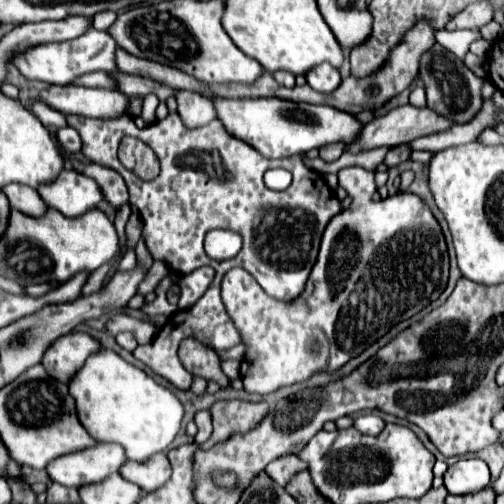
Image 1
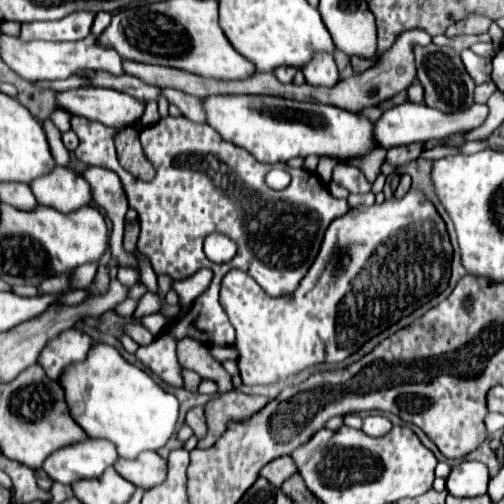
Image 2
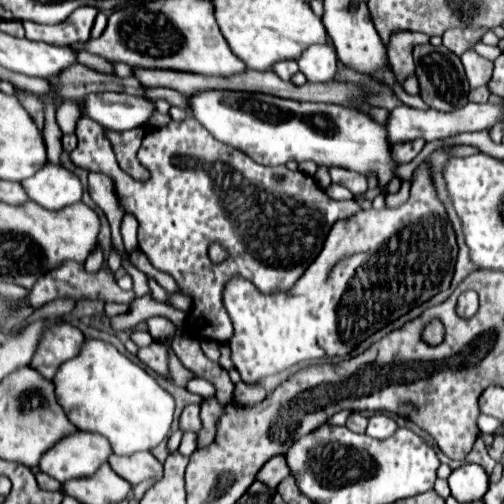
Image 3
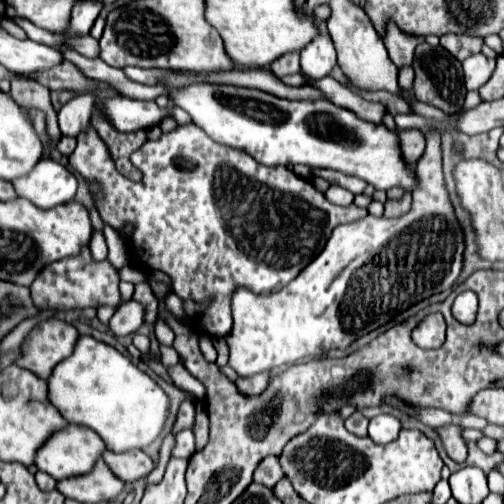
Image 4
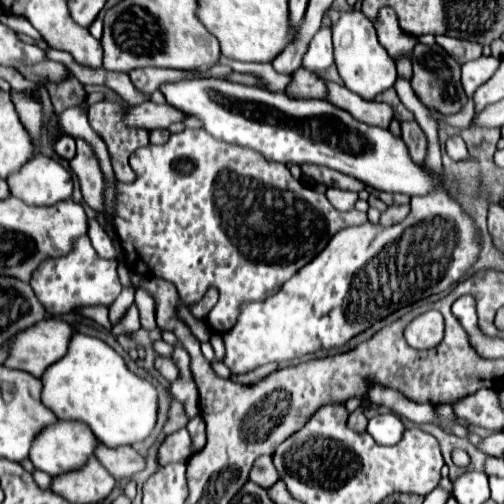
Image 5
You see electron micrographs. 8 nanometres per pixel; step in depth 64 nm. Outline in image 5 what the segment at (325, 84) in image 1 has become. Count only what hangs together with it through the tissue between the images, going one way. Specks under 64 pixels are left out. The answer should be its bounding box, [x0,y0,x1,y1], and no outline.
[302,26,334,72]

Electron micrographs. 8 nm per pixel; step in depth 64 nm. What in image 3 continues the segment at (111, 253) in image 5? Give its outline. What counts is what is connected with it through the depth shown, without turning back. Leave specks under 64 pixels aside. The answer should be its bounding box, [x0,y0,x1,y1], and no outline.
[86,246,104,273]

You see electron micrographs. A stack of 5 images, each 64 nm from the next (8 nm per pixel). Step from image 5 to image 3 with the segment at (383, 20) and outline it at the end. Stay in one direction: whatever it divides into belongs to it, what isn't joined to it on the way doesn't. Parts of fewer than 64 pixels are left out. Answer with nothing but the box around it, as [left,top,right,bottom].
[388,32,428,82]

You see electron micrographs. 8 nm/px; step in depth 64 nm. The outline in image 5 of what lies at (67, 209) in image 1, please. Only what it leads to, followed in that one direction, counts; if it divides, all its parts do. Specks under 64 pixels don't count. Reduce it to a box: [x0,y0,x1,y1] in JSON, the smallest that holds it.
[6,154,72,206]

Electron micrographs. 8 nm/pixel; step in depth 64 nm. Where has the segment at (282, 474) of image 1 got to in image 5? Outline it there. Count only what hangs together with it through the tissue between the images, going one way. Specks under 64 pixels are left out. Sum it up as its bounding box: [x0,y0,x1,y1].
[252,456,278,488]

